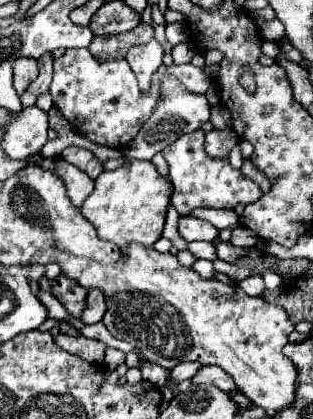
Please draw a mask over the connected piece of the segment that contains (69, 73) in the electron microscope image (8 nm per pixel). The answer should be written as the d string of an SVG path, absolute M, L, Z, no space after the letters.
M76 48L66 50L62 58L54 60L54 78L50 84L50 94L54 100L54 106L64 114L64 118L86 138L90 138L96 144L112 146L112 148L126 148L130 140L138 134L142 124L150 118L156 102L158 102L158 90L160 90L160 78L164 76L176 76L182 80L182 84L188 86L190 92L204 94L212 82L212 78L206 76L202 68L196 68L192 64L172 64L172 66L160 66L160 70L154 74L152 86L148 92L142 92L138 88L138 80L134 72L130 70L126 60L112 60L112 62L98 62L88 48Z

